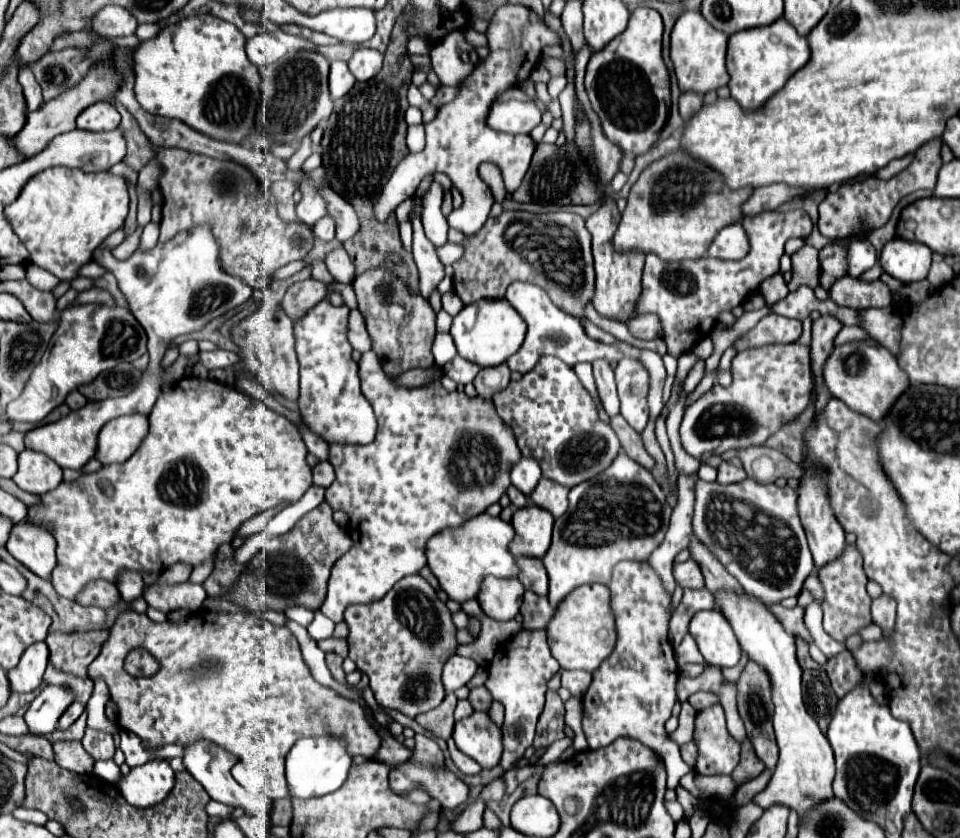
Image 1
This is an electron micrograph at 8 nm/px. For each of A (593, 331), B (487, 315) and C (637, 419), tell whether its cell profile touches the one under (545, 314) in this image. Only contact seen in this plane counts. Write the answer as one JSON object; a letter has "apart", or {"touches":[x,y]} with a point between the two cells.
{"A":{"touches":[594,338]},"B":{"touches":[524,324]},"C":{"touches":[649,378]}}

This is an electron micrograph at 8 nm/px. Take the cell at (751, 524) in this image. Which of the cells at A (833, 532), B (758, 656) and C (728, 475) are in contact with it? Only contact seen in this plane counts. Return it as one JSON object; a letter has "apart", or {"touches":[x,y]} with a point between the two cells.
{"A":{"touches":[804,531]},"B":{"touches":[757,596]},"C":{"touches":[732,483]}}

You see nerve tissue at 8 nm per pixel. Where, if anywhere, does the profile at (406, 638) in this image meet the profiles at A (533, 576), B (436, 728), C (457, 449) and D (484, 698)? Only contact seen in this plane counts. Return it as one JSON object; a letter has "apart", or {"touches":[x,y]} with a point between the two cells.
{"A":"apart","B":{"touches":[431,709]},"C":{"touches":[377,600]},"D":"apart"}

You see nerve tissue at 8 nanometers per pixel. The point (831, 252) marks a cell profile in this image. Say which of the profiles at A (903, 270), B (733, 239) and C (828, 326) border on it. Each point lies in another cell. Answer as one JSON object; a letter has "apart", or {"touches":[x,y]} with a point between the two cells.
{"A":"apart","B":"apart","C":"apart"}

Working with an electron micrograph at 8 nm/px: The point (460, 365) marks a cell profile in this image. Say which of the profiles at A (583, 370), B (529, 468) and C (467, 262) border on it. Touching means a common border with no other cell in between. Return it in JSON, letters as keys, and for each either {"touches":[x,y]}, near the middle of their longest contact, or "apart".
{"A":"apart","B":"apart","C":"apart"}

